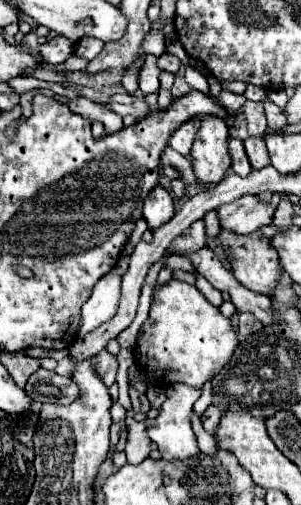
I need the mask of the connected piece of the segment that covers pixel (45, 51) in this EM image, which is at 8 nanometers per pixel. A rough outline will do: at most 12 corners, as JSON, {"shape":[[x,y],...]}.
{"shape":[[66,38],[40,46],[44,64],[62,64],[72,54]]}

